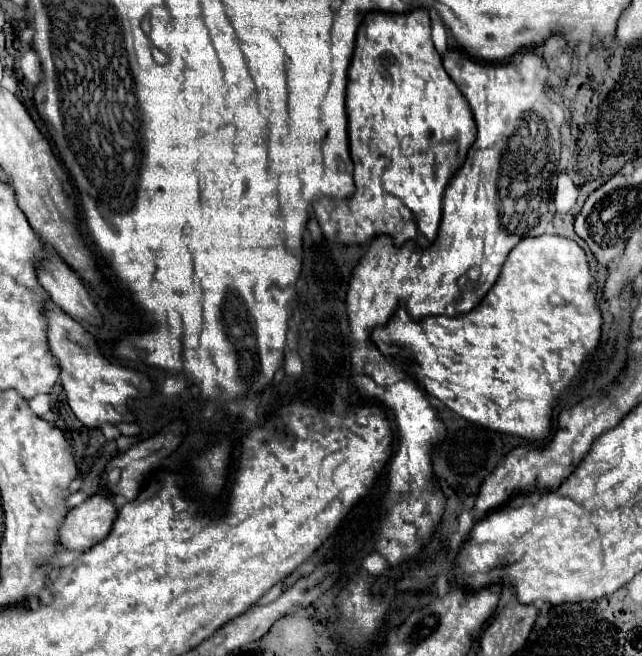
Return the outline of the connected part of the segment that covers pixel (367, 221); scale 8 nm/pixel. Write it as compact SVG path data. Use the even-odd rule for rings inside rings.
M426 9L398 15L368 13L364 17L348 69L346 113L356 193L346 201L320 199L314 205L324 237L336 245L366 245L378 235L388 235L398 247L406 241L414 241L422 249L430 247L438 237L442 221L444 189L454 177L456 167L464 165L464 157L476 139L476 125L468 101L444 71L442 55L432 43L432 25Z

